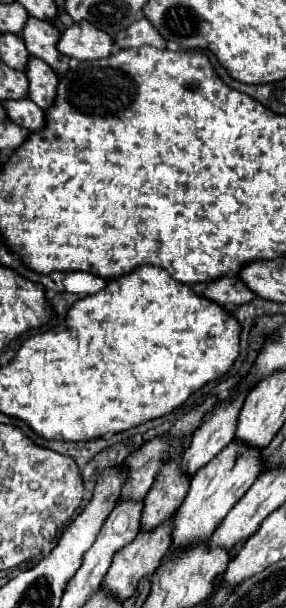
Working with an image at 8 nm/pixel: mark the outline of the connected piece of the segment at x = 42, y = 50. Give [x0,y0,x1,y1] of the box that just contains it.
[22,17,70,73]

